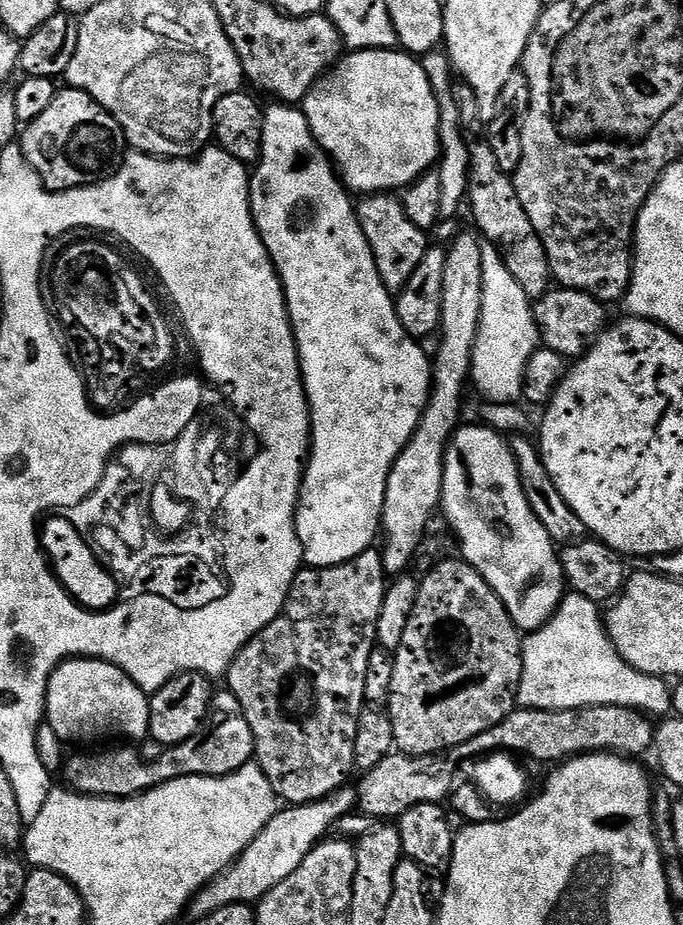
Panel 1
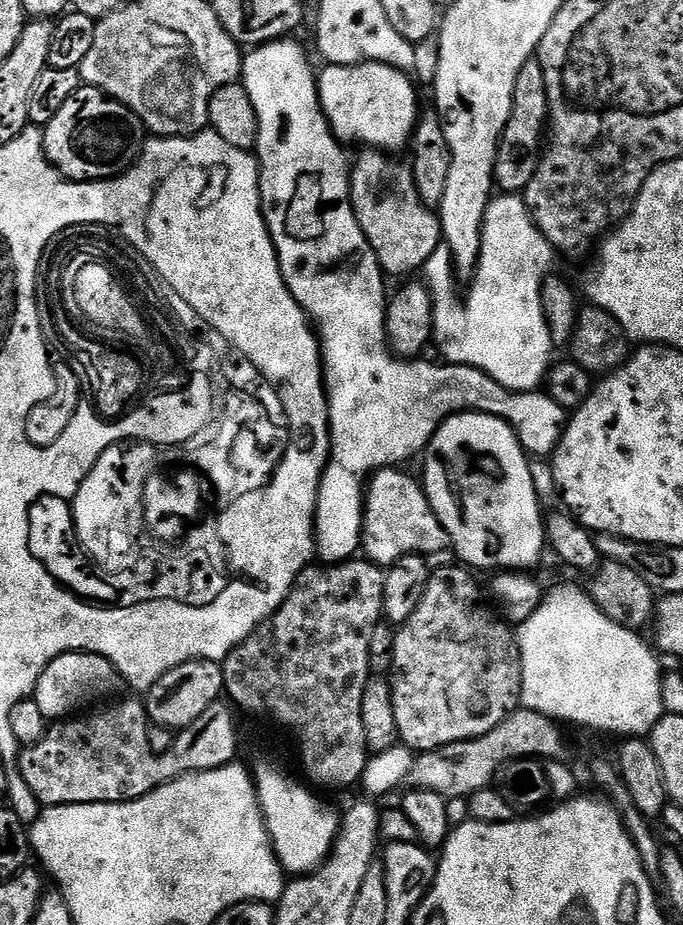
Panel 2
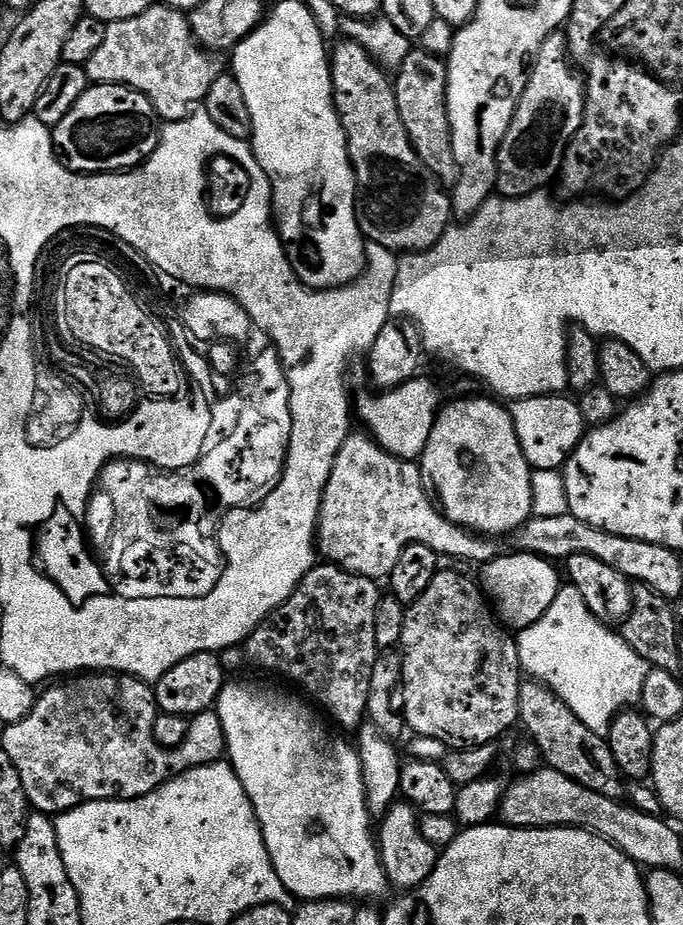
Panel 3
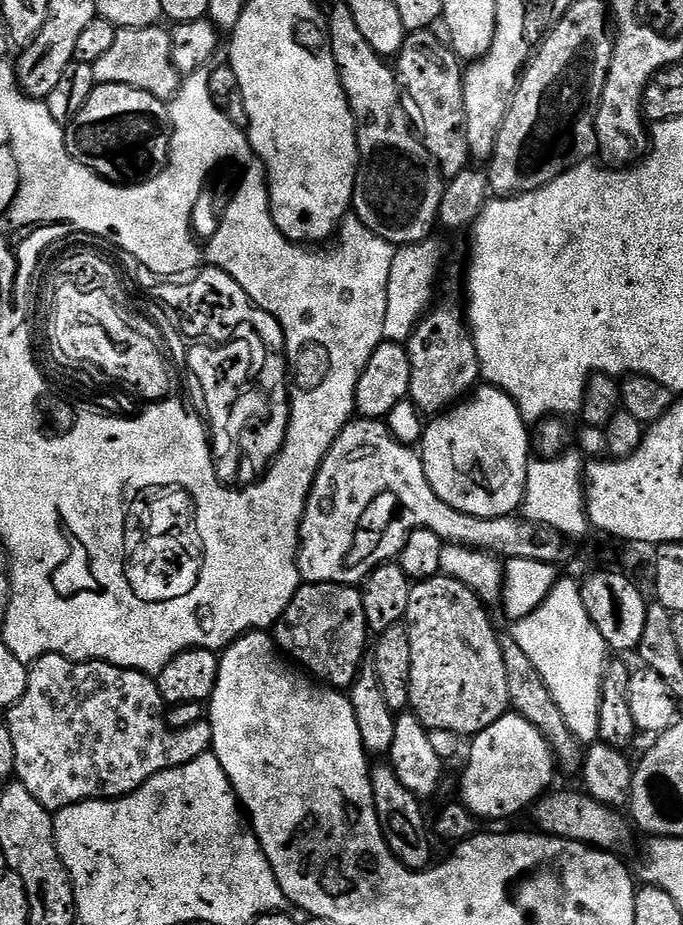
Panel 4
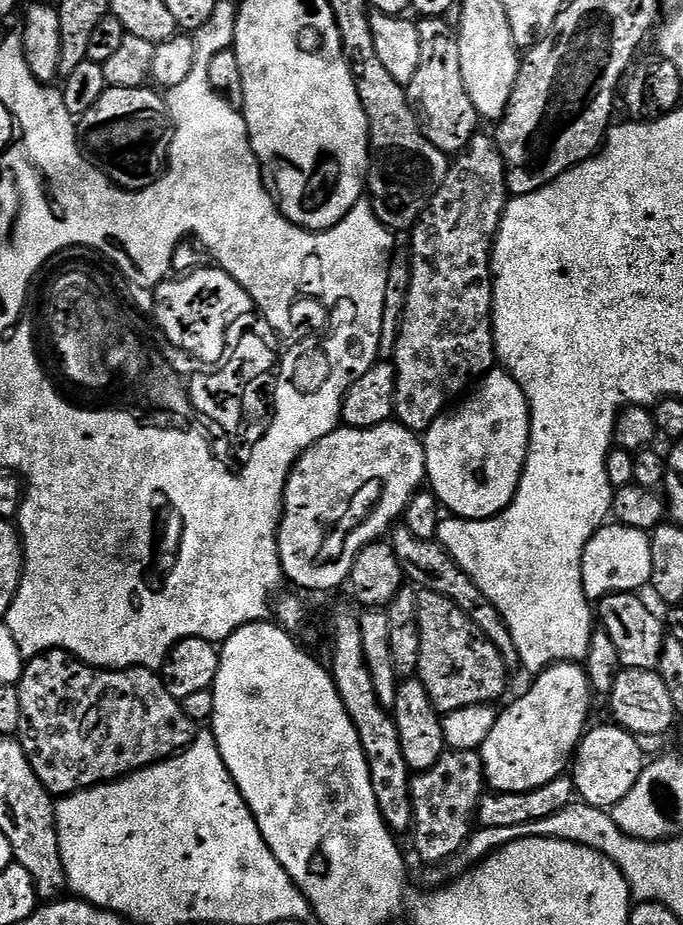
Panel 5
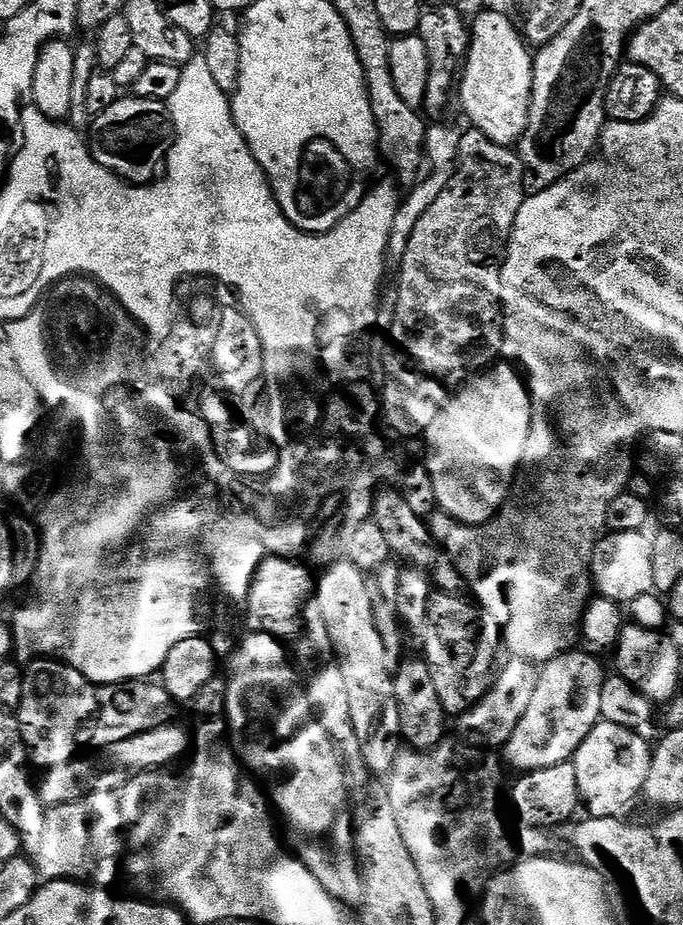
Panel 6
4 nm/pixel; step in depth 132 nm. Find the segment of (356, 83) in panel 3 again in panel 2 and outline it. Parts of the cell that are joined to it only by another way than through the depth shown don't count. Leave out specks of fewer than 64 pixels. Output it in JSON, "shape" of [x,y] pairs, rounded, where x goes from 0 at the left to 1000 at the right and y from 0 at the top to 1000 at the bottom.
{"shape":[[[533,162],[512,182],[515,226],[530,244],[530,253],[542,262],[556,290],[570,299],[597,298],[609,294],[638,271],[647,268],[644,236],[612,214],[606,188],[574,166],[556,162]]]}

